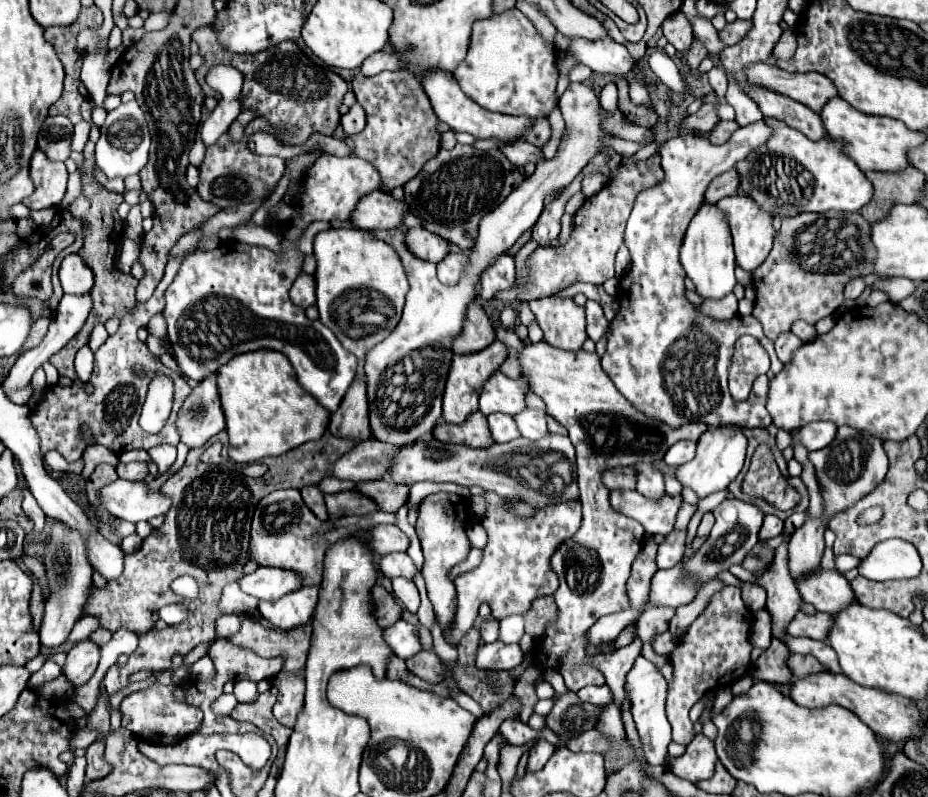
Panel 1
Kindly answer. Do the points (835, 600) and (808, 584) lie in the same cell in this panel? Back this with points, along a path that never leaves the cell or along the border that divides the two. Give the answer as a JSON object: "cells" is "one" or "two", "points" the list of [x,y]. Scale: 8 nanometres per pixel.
{"cells":"one","points":[[825,588]]}

